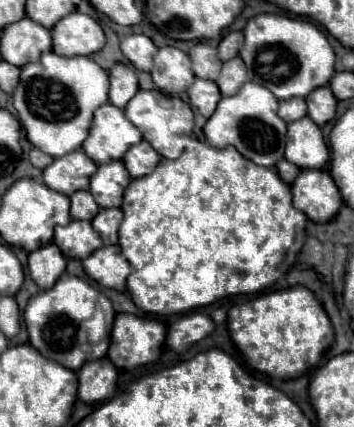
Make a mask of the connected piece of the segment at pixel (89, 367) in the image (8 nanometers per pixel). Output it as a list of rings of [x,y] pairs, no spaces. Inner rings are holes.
[[[109,358],[85,362],[77,376],[79,376],[79,400],[87,404],[107,400],[115,392],[117,368],[111,366]]]

